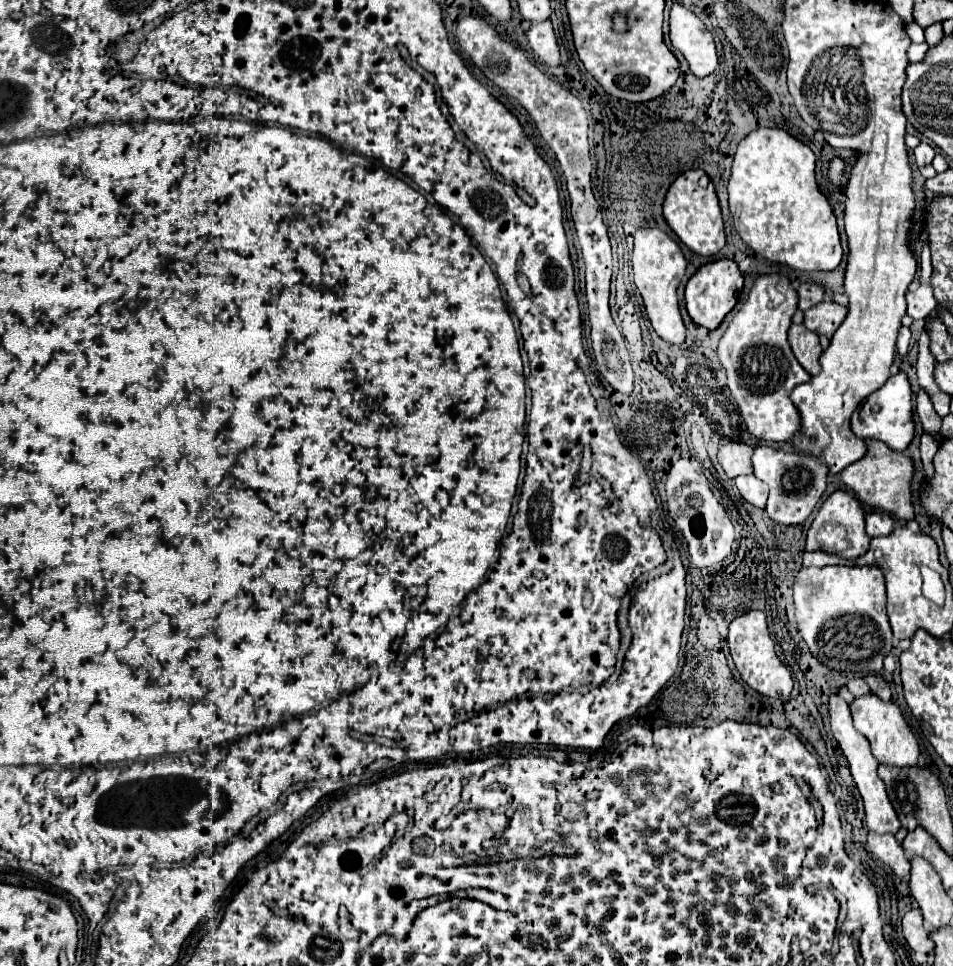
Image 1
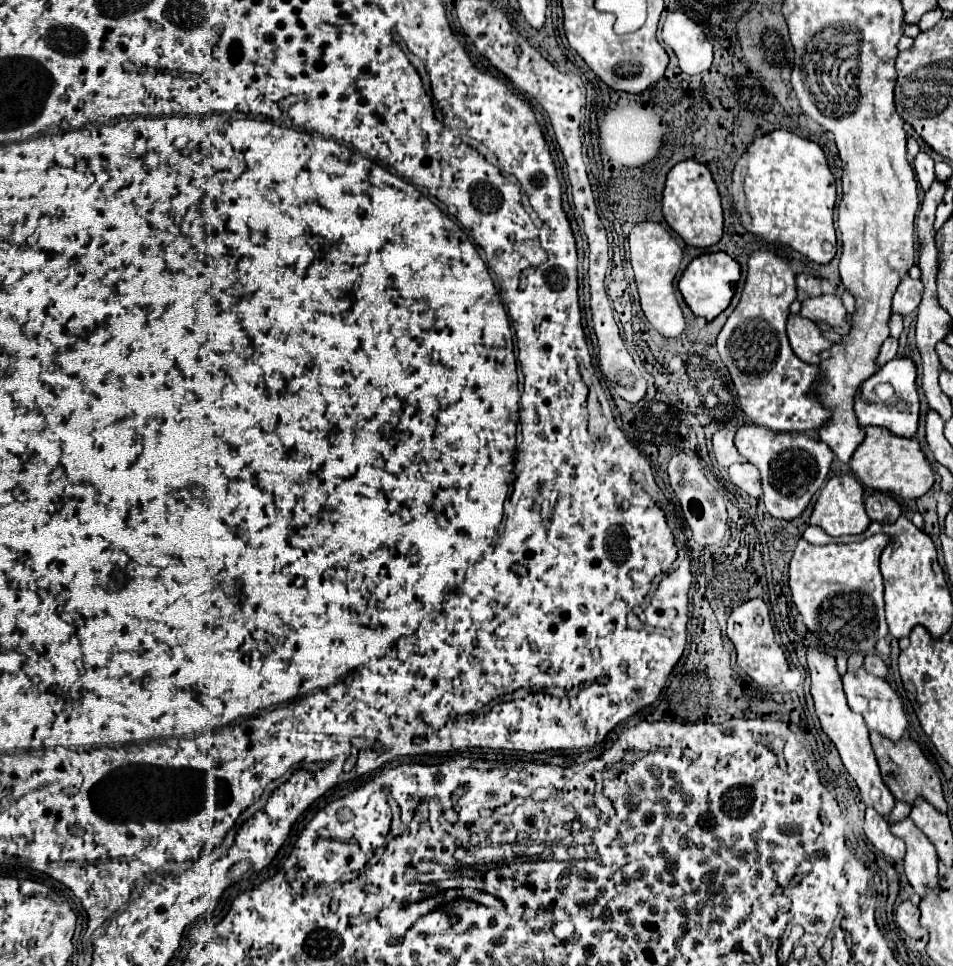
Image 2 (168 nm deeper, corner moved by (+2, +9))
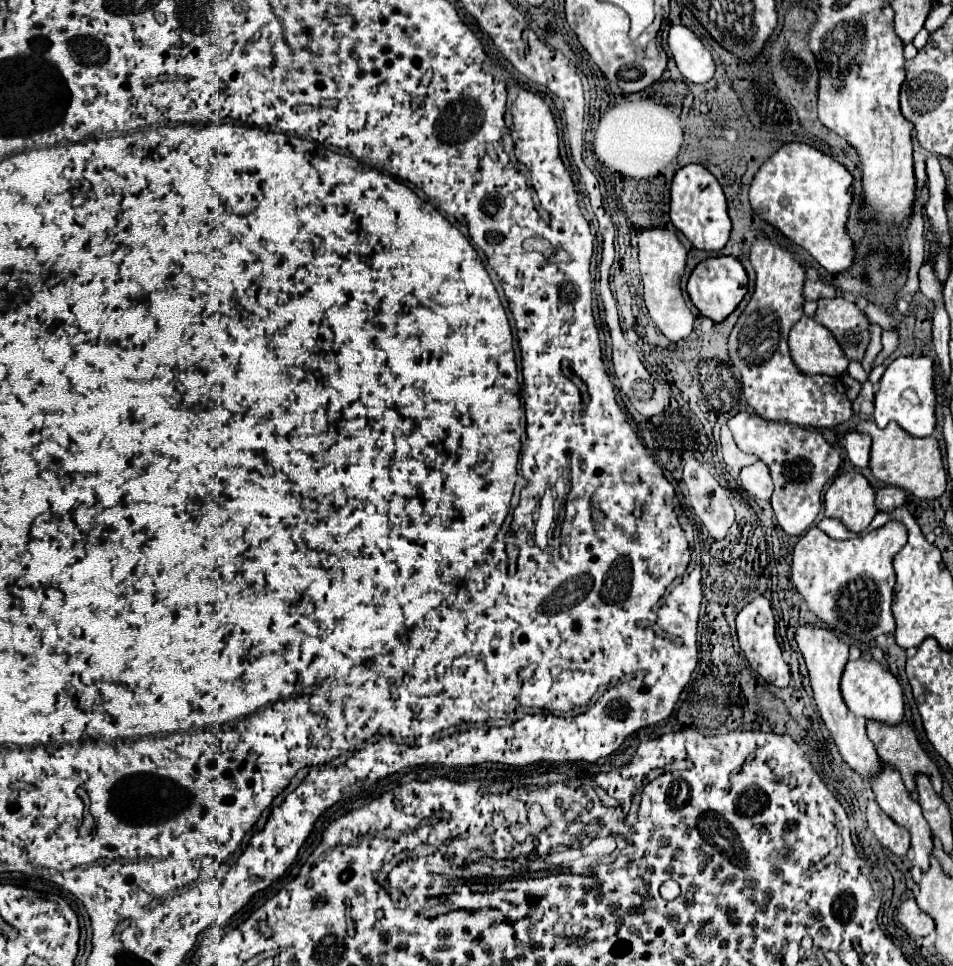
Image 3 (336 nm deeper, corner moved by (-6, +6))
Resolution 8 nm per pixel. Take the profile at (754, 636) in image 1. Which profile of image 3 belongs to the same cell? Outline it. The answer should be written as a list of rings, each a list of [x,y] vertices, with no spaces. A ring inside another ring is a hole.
[[[760,596],[754,598],[750,604],[746,604],[738,616],[736,616],[736,632],[738,632],[738,642],[740,648],[746,656],[746,660],[750,662],[750,666],[772,686],[788,686],[790,682],[790,668],[782,658],[782,650],[776,642],[776,620],[774,620],[774,610],[770,606],[770,602]]]

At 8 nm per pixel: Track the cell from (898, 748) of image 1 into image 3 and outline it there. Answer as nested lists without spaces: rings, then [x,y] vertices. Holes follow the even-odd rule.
[[[848,660],[844,666],[844,676],[840,680],[840,694],[848,706],[848,710],[856,716],[864,716],[868,720],[878,720],[886,724],[898,724],[904,716],[904,696],[898,680],[876,660]]]

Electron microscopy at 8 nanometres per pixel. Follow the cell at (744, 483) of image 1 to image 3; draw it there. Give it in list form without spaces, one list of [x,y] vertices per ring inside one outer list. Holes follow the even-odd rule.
[[[760,460],[754,462],[752,466],[744,466],[740,472],[740,480],[742,480],[744,490],[760,500],[768,500],[774,492],[770,470]]]

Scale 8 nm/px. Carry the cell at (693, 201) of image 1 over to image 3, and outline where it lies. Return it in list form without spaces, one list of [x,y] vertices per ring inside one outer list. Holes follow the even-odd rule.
[[[688,164],[676,172],[672,180],[670,220],[698,250],[720,252],[726,246],[730,238],[730,226],[732,226],[726,208],[726,196],[718,180],[704,166]]]

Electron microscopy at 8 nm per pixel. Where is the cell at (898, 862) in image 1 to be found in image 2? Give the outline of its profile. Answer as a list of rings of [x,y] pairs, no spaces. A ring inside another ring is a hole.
[[[866,809],[866,819],[864,819],[864,833],[870,839],[870,843],[882,851],[886,857],[890,857],[892,861],[902,861],[904,853],[906,853],[906,845],[902,839],[898,839],[896,835],[892,835],[890,831],[890,823],[878,815],[874,809]]]

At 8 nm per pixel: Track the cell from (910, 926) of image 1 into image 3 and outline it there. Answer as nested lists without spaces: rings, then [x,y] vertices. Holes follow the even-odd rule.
[[[908,898],[900,904],[898,908],[898,922],[904,926],[906,932],[916,934],[916,936],[928,936],[930,932],[934,932],[934,920],[922,912],[916,904],[914,898]]]

